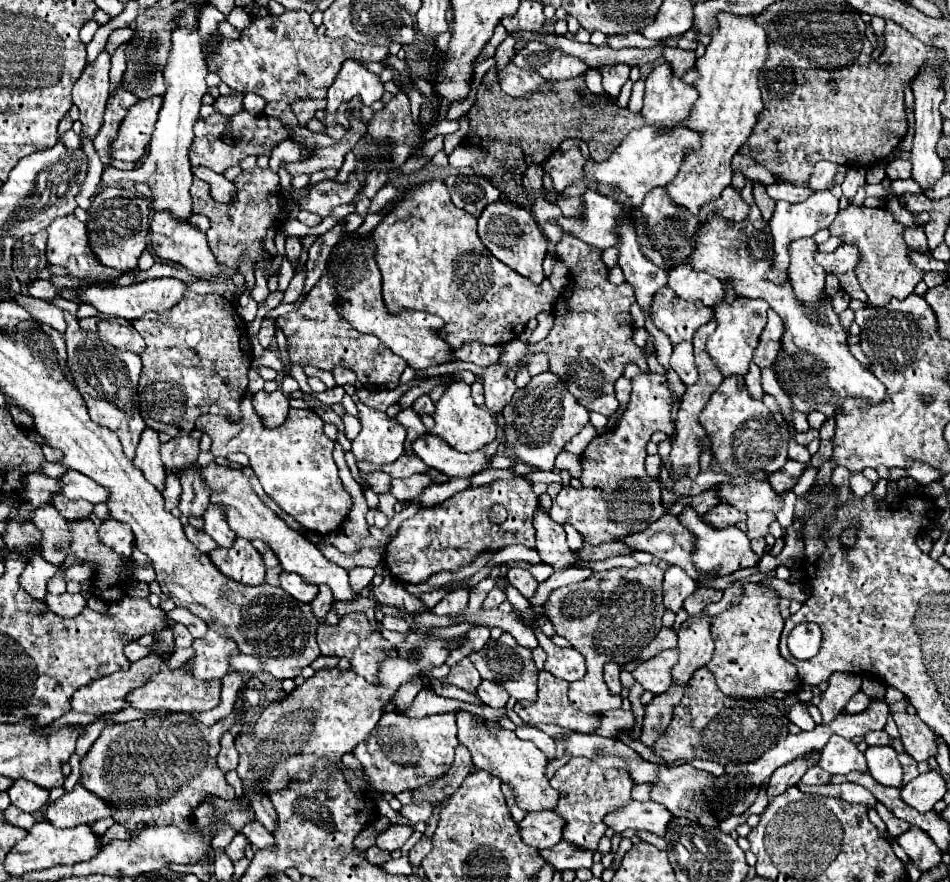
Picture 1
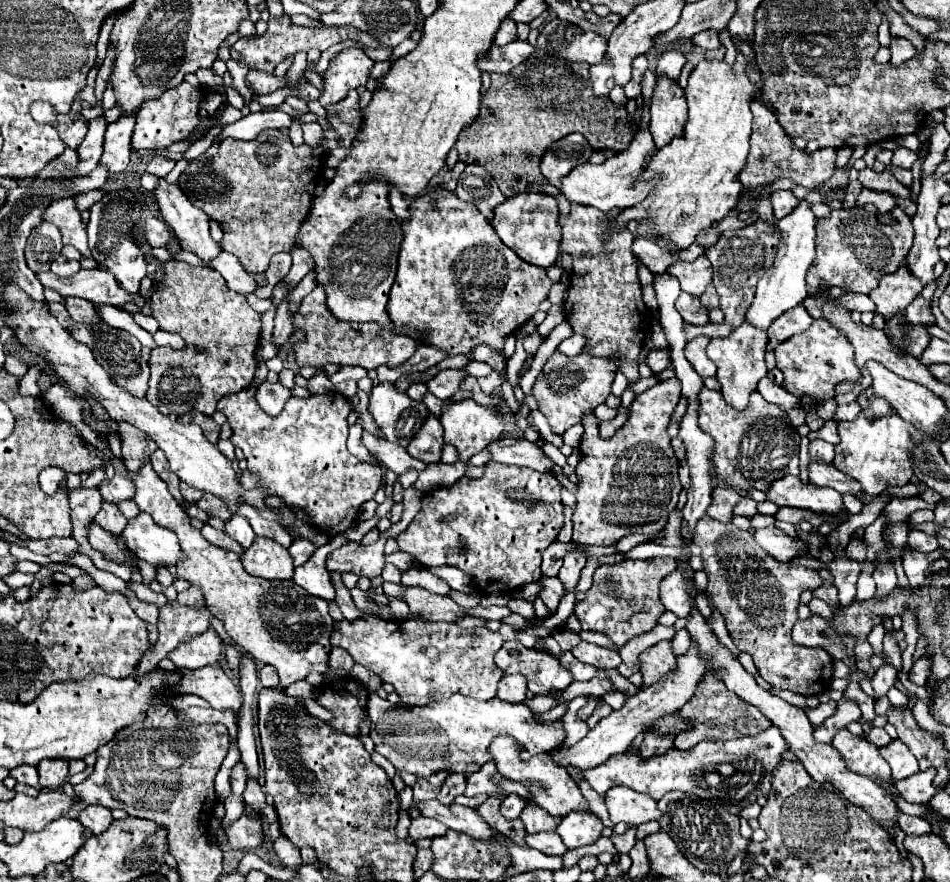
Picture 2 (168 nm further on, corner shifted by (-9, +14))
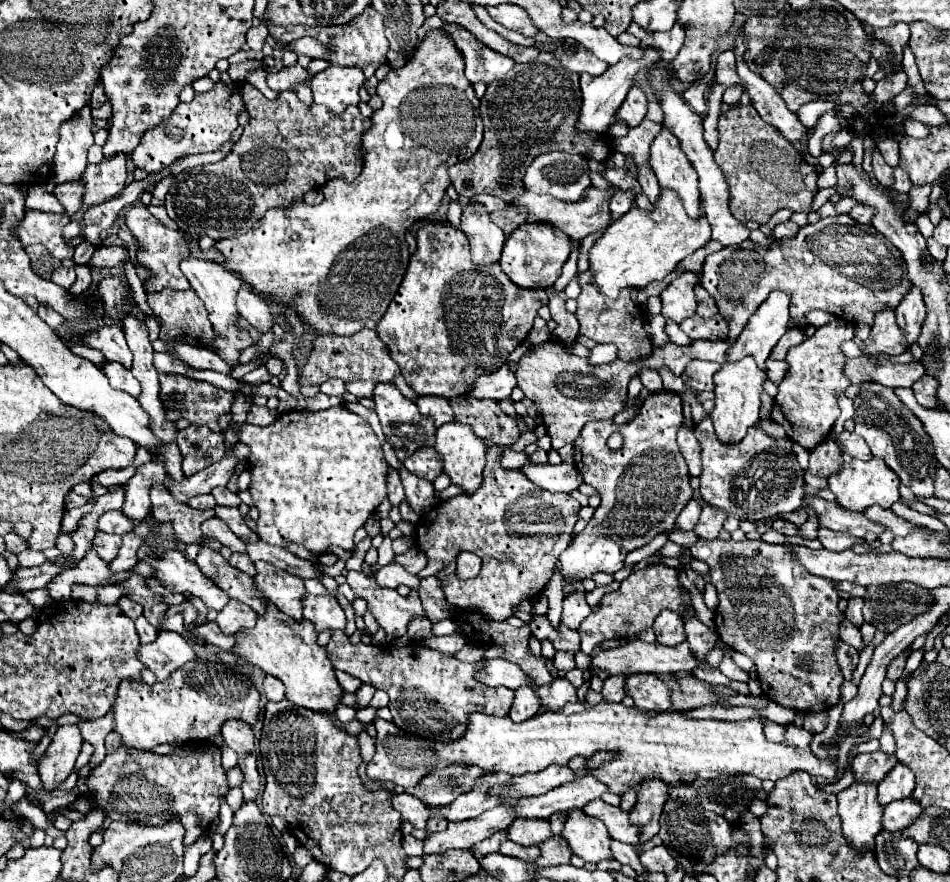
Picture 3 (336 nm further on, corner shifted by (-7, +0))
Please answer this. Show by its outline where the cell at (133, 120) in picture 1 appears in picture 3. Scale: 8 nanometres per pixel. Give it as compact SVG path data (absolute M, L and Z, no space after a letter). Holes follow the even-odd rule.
M219 82L209 92L195 92L195 98L191 102L181 102L169 120L163 124L149 128L143 136L139 146L133 150L131 158L137 168L143 168L145 172L157 172L165 166L169 166L173 160L189 156L189 154L203 154L203 152L215 152L223 142L231 138L231 134L237 130L237 114L243 112L245 106L241 102L239 86L225 86Z

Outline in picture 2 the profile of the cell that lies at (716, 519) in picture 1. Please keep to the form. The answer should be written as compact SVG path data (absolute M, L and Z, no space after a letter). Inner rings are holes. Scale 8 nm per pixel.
M715 488L713 490L713 502L707 510L707 516L719 520L719 522L731 522L733 518L733 506L741 500L741 494L733 488Z

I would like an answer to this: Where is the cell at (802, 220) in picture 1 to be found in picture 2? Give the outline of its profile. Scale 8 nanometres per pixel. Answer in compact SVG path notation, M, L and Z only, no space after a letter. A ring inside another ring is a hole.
M805 200L799 202L799 206L785 218L777 222L777 228L781 232L781 244L779 252L775 256L773 266L765 272L765 276L757 284L755 300L747 310L747 322L757 326L759 330L767 330L773 320L777 320L787 310L799 306L805 296L805 274L815 258L815 216L809 210L809 204Z

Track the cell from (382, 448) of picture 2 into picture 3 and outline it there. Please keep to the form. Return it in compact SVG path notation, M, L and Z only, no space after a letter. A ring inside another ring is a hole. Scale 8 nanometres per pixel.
M403 466L399 468L399 476L401 476L405 496L407 496L407 502L411 504L411 508L417 514L429 512L433 508L433 504L435 504L435 488L433 488L433 484L423 480L423 478L417 478L411 472L407 472L407 468L403 468Z

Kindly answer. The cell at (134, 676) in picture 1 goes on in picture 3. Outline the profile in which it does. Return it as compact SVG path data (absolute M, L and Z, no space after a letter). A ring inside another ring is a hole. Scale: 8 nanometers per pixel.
M229 600L229 604L217 616L217 626L225 636L231 636L239 628L247 628L251 624L255 624L255 612L237 600Z

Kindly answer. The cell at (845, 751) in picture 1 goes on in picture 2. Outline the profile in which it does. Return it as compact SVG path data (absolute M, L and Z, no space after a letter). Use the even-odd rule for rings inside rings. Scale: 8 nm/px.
M841 728L831 744L833 744L833 748L839 750L839 754L843 756L843 760L847 762L851 772L867 776L871 780L879 778L883 784L893 782L889 764L879 756L879 750L865 738L859 738L859 736L851 734L849 730Z

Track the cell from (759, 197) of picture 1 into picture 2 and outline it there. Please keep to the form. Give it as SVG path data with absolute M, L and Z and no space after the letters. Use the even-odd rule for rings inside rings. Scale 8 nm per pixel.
M777 190L777 192L771 196L771 202L773 202L775 218L781 220L781 218L785 218L785 214L789 214L789 210L793 210L793 206L797 206L799 200L793 196L791 190Z

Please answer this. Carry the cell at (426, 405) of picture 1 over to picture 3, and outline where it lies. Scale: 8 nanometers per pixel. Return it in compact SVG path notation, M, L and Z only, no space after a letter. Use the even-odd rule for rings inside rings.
M501 366L499 370L491 372L491 374L477 376L465 394L467 396L475 396L475 398L503 400L503 398L509 398L511 390L515 386L517 386L515 374L507 366Z

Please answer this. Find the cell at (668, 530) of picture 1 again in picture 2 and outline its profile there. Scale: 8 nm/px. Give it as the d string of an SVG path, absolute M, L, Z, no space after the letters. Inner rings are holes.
M709 516L697 522L693 542L703 550L703 564L709 576L707 594L725 618L733 644L753 656L763 680L767 680L773 688L791 690L801 696L823 694L829 690L829 682L833 678L833 658L829 658L829 654L821 648L797 646L791 640L793 624L799 620L799 596L805 590L821 586L823 578L819 572L769 558L761 546L757 546L751 530L743 532L733 524L723 524Z

